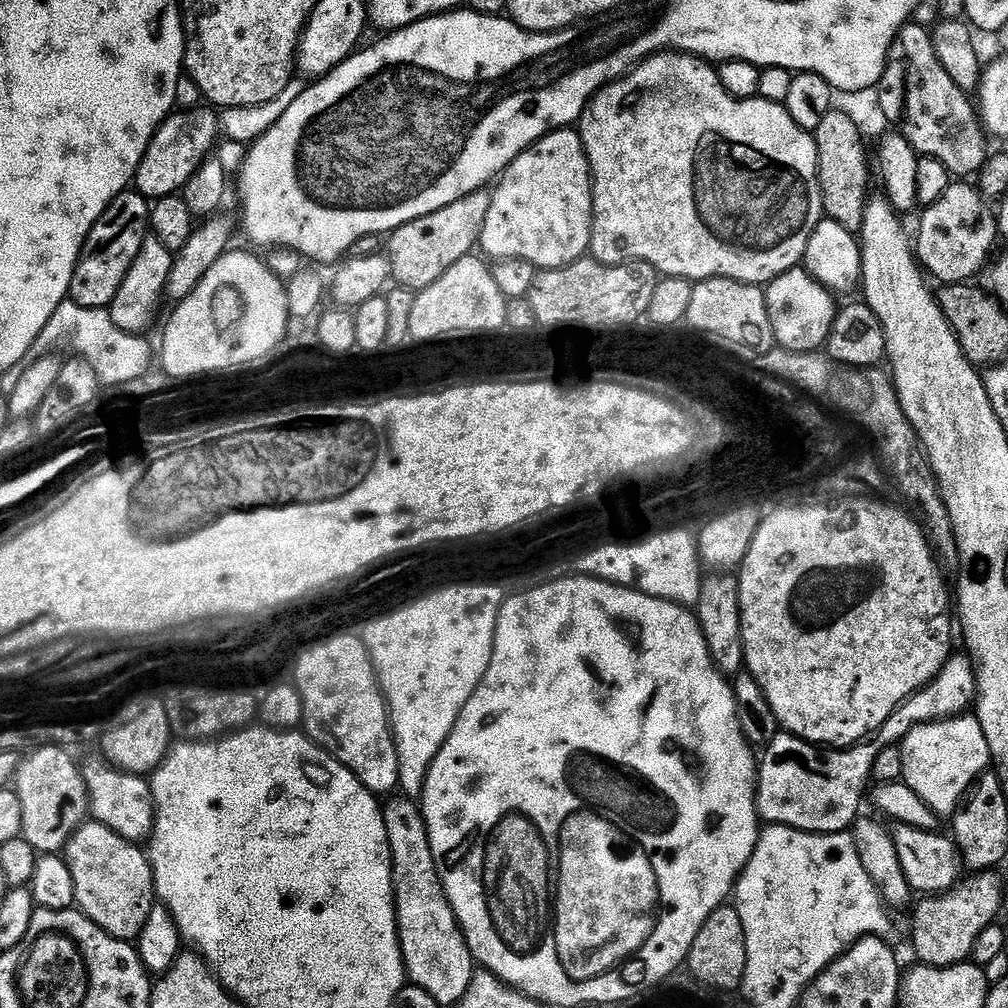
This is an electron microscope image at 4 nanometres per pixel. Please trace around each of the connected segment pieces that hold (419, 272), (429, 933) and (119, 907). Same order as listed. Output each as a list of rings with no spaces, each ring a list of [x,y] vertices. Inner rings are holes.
[[[479,191],[465,194],[446,207],[404,223],[393,231],[386,255],[394,280],[408,288],[428,288],[454,261],[469,255],[479,239],[479,231],[489,210],[491,197]]]
[[[392,804],[383,809],[388,835],[388,854],[392,861],[392,898],[396,910],[396,939],[404,957],[407,979],[421,988],[438,1006],[459,1005],[474,975],[474,961],[456,918],[444,897],[436,867],[428,853],[428,841],[419,807]]]
[[[87,822],[68,840],[64,848],[64,860],[68,863],[68,872],[72,875],[72,892],[76,895],[75,907],[92,920],[103,932],[120,934],[120,931],[136,916],[136,907],[140,904],[140,867],[146,864],[135,843],[129,842],[110,830],[105,824]]]

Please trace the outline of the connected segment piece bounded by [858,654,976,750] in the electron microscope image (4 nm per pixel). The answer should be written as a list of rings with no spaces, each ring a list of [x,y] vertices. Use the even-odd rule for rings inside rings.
[[[949,655],[944,664],[937,669],[929,681],[897,704],[894,710],[884,719],[877,729],[865,736],[859,745],[862,748],[887,748],[897,745],[912,728],[920,724],[932,723],[936,720],[951,719],[965,715],[973,707],[976,699],[976,669],[967,655]]]

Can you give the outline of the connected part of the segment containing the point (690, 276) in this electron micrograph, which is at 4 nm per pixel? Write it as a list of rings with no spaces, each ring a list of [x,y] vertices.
[[[657,52],[641,60],[628,75],[607,84],[588,101],[587,108],[580,115],[578,131],[592,185],[592,222],[595,231],[605,232],[628,255],[625,257],[649,264],[664,276],[680,276],[693,282],[723,278],[766,286],[775,276],[797,267],[804,259],[804,246],[808,242],[804,223],[812,208],[808,201],[808,180],[810,184],[816,174],[816,141],[809,129],[796,125],[783,103],[759,98],[738,100],[729,96],[718,83],[717,73],[707,67],[711,68],[703,59],[682,52]]]

